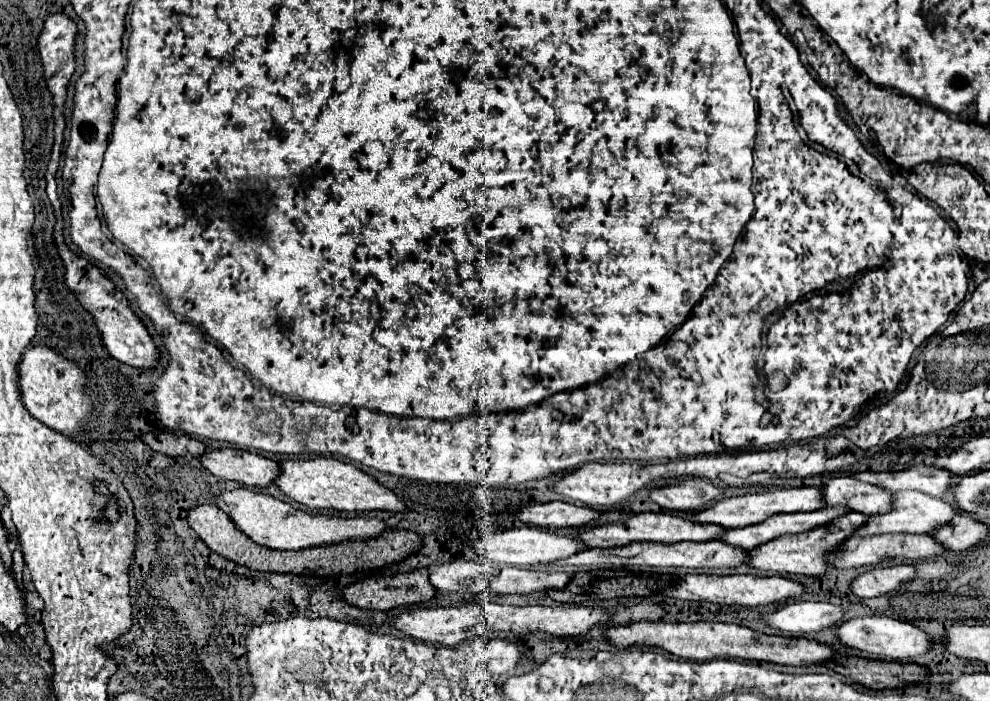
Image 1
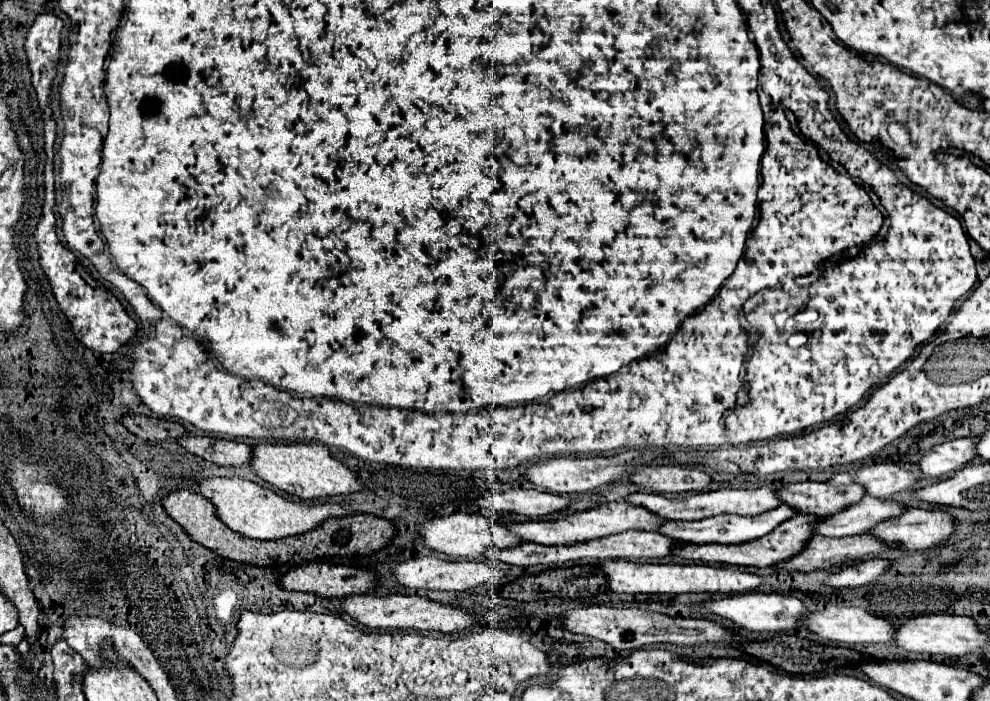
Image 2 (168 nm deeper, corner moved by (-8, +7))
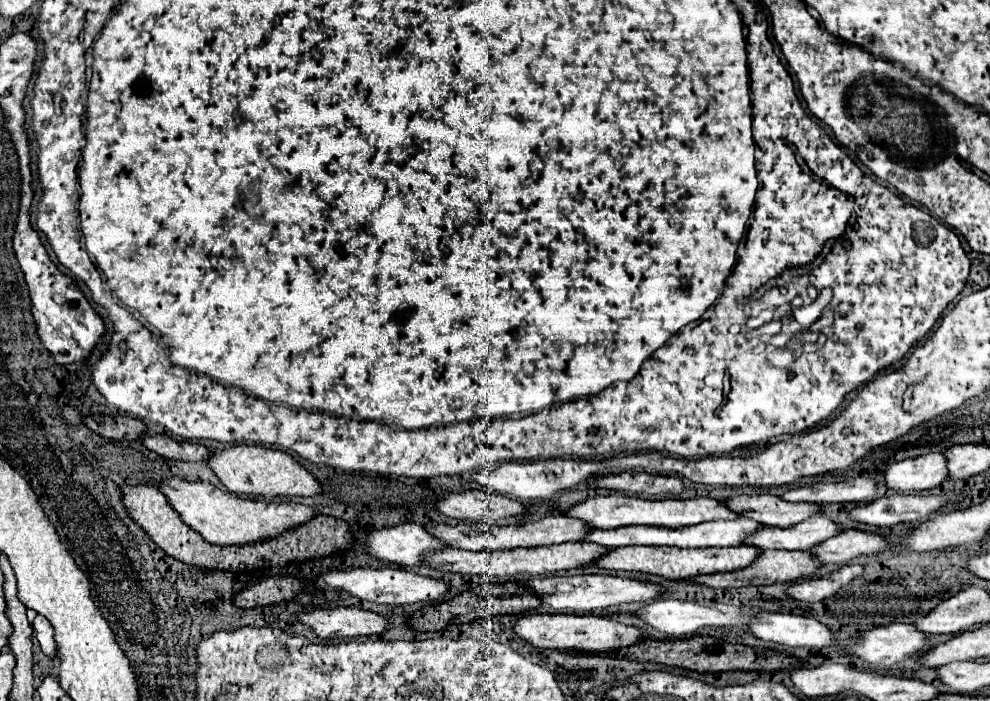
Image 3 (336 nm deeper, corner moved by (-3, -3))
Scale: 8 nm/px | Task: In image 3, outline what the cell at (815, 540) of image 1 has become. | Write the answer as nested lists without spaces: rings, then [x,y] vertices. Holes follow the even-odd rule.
[[[624,546],[610,548],[600,560],[594,564],[606,570],[624,570],[624,572],[642,572],[654,574],[668,580],[684,580],[700,574],[716,574],[716,572],[732,572],[744,568],[754,562],[758,556],[756,548],[750,546],[732,546],[732,548],[670,548],[670,546]]]

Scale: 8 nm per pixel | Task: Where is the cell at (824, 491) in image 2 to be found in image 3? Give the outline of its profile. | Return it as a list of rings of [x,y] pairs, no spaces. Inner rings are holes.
[[[772,494],[760,496],[736,496],[722,500],[732,512],[742,518],[750,518],[762,526],[778,526],[788,528],[790,524],[798,524],[814,514],[818,514],[818,504],[802,504],[802,502],[784,502]]]

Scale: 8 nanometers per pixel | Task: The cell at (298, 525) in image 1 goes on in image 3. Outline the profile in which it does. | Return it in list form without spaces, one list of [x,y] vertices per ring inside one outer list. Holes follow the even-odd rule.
[[[180,476],[166,478],[158,484],[158,490],[166,496],[168,504],[178,512],[180,520],[196,530],[206,542],[218,546],[232,544],[250,544],[256,540],[274,538],[288,528],[304,524],[314,518],[314,510],[310,506],[302,506],[298,502],[272,502],[272,500],[256,500],[232,492],[224,492],[206,482],[188,482]]]

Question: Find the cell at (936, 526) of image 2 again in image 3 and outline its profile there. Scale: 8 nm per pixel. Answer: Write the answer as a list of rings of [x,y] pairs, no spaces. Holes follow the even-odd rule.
[[[844,530],[838,536],[832,536],[816,548],[812,548],[812,556],[818,556],[820,564],[848,564],[852,558],[862,554],[874,554],[886,546],[886,538],[876,532],[860,532],[860,530]]]

